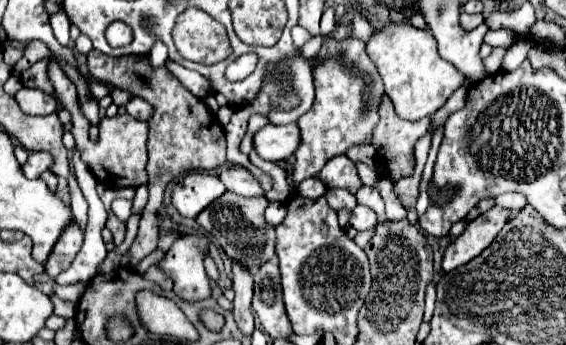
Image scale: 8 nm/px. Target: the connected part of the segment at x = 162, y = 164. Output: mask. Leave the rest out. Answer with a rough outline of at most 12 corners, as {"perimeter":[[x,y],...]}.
{"perimeter":[[88,54],[94,80],[154,106],[150,200],[122,256],[156,250],[166,184],[226,162],[216,116],[164,66]]}

